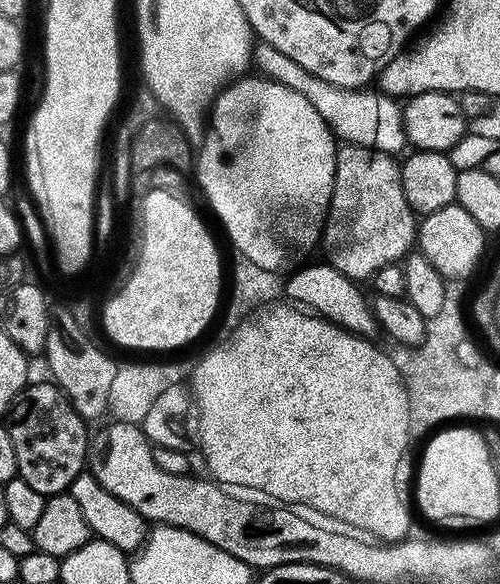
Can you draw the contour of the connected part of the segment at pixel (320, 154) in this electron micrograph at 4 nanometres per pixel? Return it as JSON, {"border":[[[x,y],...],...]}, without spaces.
{"border":[[[244,75],[231,82],[213,102],[213,108],[209,113],[209,124],[205,129],[205,136],[202,138],[203,150],[197,153],[197,169],[199,165],[199,185],[207,196],[213,212],[219,216],[227,237],[236,245],[238,252],[245,259],[253,259],[253,263],[259,264],[266,269],[283,271],[283,268],[294,259],[298,253],[311,249],[320,244],[323,235],[323,223],[327,220],[327,208],[331,206],[331,192],[333,191],[333,179],[335,178],[335,155],[337,152],[337,138],[331,132],[331,128],[317,115],[313,103],[305,99],[297,91],[285,87],[276,81],[269,81],[262,75]]]}

